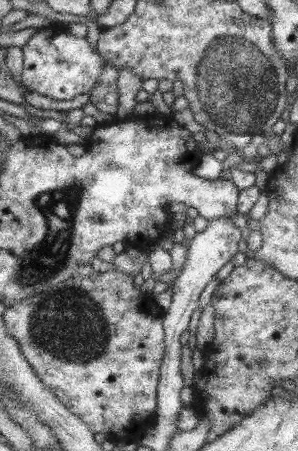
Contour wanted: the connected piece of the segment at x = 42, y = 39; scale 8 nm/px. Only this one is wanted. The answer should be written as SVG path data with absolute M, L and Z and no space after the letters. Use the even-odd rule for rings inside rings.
M52 24L48 28L31 31L27 45L22 47L24 68L21 76L25 90L36 91L40 95L70 101L82 93L88 93L100 79L101 73L109 64L94 51L85 37L75 37L62 26Z

